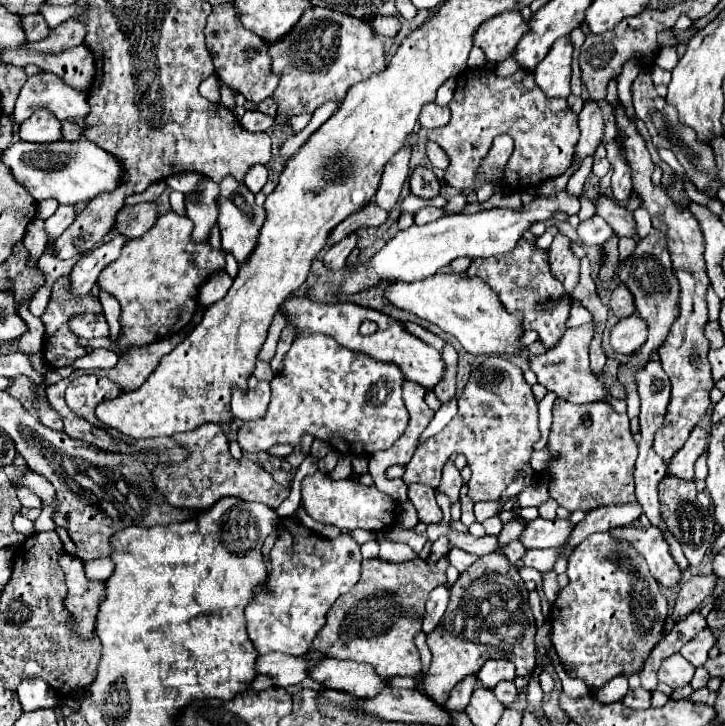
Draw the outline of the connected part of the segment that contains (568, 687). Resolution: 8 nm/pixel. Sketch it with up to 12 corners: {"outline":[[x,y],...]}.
{"outline":[[557,656],[552,664],[562,690],[573,699],[589,692],[581,679],[568,677]]}

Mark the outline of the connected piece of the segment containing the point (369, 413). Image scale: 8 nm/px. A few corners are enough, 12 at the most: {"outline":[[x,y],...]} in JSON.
{"outline":[[295,337],[239,447],[371,455],[403,435],[397,363]]}

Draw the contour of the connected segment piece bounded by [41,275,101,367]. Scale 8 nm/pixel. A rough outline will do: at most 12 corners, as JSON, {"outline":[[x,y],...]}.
{"outline":[[55,281],[41,320],[47,367],[67,367],[87,351],[69,319],[101,309],[93,293],[71,295]]}

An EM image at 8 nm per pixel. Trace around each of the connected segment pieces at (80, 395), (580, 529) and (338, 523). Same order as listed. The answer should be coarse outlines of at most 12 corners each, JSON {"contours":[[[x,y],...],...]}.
{"contours":[[[81,375],[65,391],[68,406],[99,425],[97,405],[121,393],[111,379]],[[637,501],[589,511],[567,545],[625,527],[643,515]],[[315,471],[301,507],[319,523],[379,531],[397,521],[375,485]]]}

